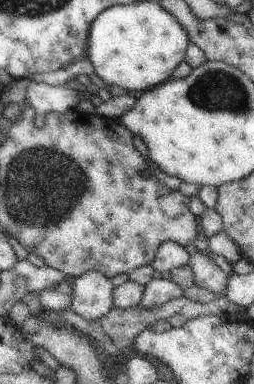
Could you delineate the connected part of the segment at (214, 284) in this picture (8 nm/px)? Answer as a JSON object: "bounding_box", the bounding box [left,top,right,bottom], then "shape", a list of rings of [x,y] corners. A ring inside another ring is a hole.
{"bounding_box":[189,249,228,296],"shape":[[[198,249],[191,255],[189,264],[194,269],[194,283],[197,286],[208,289],[217,296],[224,293],[228,271],[221,268],[219,262]]]}

